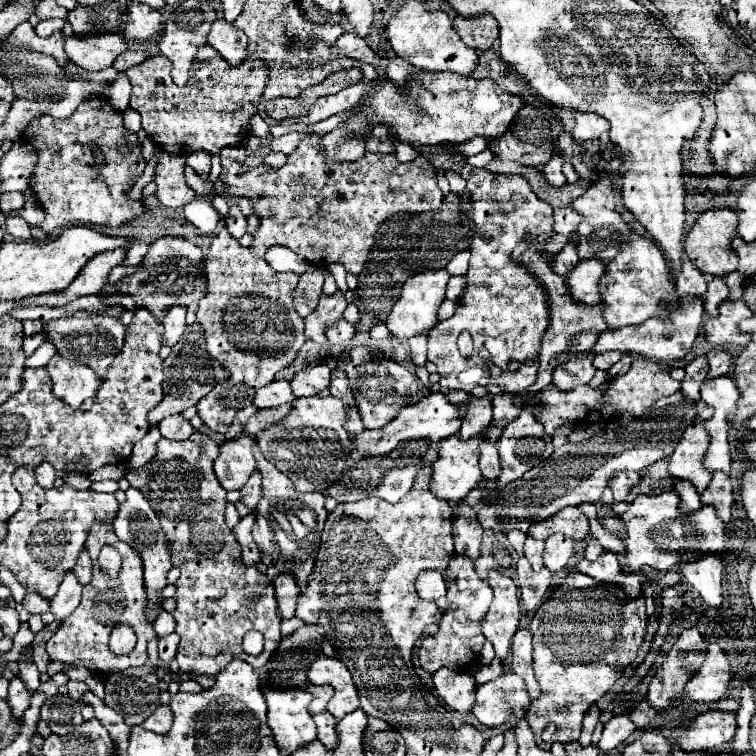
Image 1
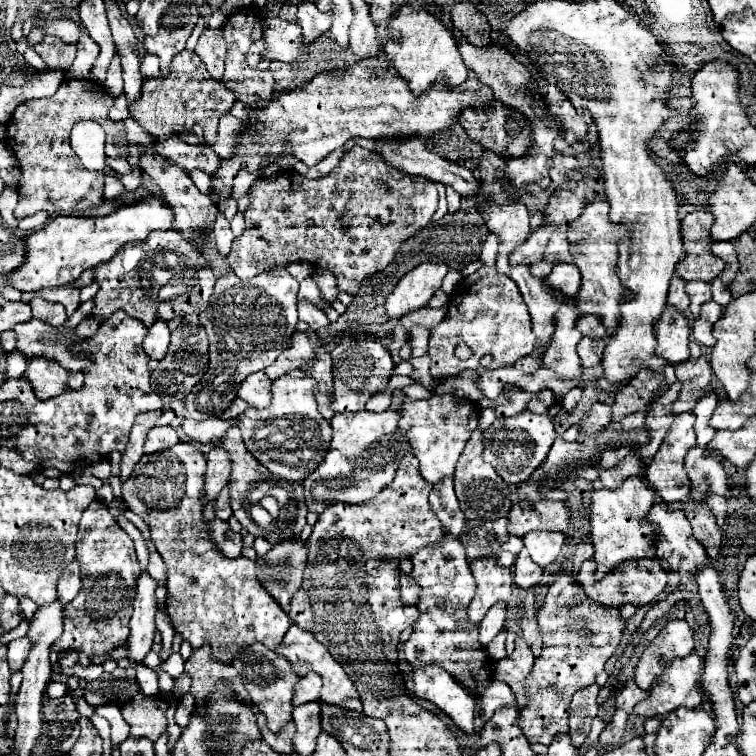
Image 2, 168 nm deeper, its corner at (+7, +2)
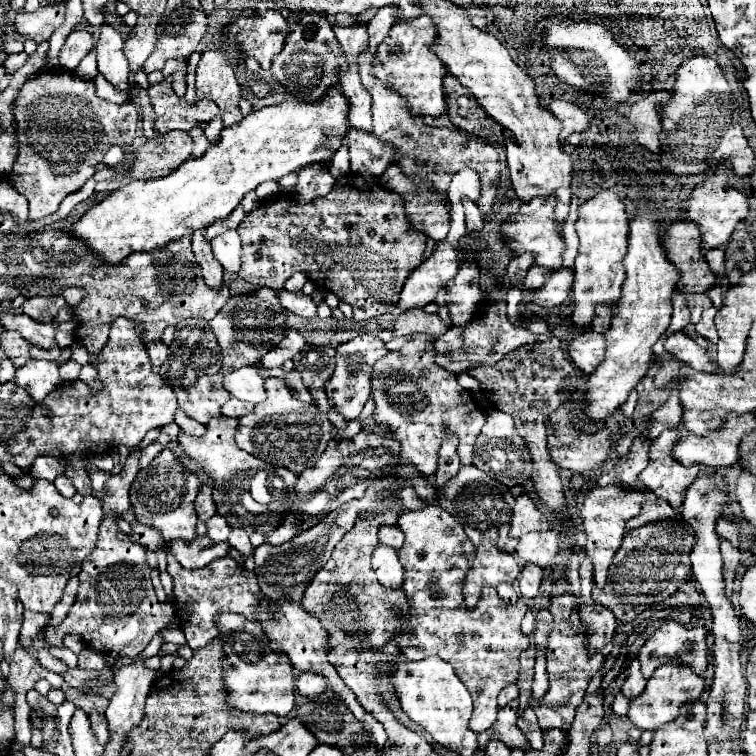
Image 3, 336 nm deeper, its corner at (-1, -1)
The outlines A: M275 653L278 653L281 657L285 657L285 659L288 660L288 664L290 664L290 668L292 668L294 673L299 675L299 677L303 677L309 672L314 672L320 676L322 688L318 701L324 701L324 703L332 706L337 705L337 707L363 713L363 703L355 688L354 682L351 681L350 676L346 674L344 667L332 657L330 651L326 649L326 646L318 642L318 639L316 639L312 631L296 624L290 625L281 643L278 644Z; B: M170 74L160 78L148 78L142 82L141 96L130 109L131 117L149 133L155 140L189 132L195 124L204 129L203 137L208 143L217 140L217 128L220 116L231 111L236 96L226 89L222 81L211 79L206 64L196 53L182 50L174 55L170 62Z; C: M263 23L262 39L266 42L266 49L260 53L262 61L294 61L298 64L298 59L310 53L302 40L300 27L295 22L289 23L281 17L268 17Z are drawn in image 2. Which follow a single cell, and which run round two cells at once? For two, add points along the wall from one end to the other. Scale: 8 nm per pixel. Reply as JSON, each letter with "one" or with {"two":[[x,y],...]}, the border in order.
{"A":"one","B":"one","C":"one"}

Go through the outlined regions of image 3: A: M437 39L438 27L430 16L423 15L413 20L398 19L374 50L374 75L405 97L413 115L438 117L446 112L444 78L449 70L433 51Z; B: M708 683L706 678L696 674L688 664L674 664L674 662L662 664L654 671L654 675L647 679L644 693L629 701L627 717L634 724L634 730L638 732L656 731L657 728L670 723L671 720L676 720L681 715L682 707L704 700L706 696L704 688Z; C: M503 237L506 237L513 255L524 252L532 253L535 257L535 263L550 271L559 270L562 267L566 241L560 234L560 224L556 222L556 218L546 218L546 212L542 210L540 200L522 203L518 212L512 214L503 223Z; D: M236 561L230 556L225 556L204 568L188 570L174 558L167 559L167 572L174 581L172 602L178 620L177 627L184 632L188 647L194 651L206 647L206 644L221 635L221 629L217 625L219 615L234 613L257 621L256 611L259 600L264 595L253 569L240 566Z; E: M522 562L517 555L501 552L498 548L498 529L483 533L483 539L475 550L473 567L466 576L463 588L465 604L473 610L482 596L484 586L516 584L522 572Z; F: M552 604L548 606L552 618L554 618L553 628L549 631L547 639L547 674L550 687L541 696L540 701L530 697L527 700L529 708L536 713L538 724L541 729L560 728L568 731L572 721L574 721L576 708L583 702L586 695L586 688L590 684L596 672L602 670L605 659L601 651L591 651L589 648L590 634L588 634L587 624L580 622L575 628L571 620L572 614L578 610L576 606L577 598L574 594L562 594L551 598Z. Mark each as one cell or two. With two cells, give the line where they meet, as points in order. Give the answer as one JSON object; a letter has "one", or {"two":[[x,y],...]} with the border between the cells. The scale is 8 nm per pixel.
{"A":"one","B":"one","C":"one","D":"one","E":"one","F":"one"}

